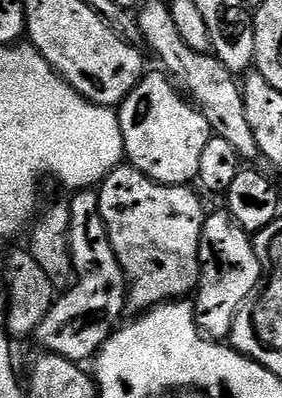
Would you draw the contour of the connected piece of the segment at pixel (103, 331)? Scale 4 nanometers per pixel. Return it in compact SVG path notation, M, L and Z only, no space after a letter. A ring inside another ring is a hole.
M83 189L72 194L69 201L69 246L73 256L73 272L75 280L54 300L51 311L43 319L35 334L44 352L65 357L68 361L85 363L85 360L96 358L111 336L109 317L117 317L127 309L127 270L115 255L115 247L111 247L111 239L107 235L107 223L103 223L103 215L99 207L97 193L93 189Z

